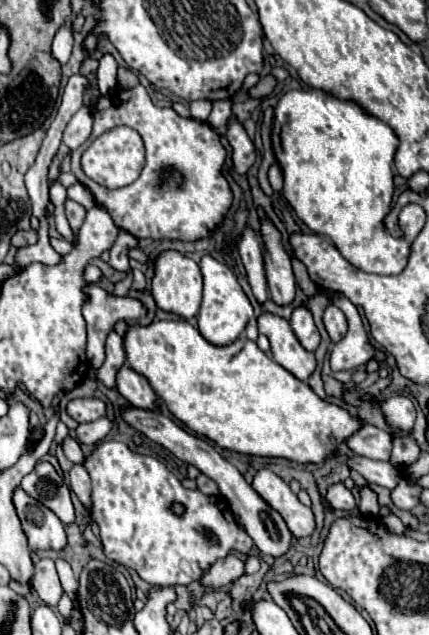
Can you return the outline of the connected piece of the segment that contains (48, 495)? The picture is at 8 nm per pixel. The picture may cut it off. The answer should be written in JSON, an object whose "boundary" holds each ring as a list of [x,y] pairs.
{"boundary":[[[42,461],[38,463],[24,479],[22,479],[22,489],[40,501],[44,507],[52,509],[64,525],[74,523],[74,507],[70,501],[70,491],[62,483],[62,477],[56,473],[56,469]]]}

